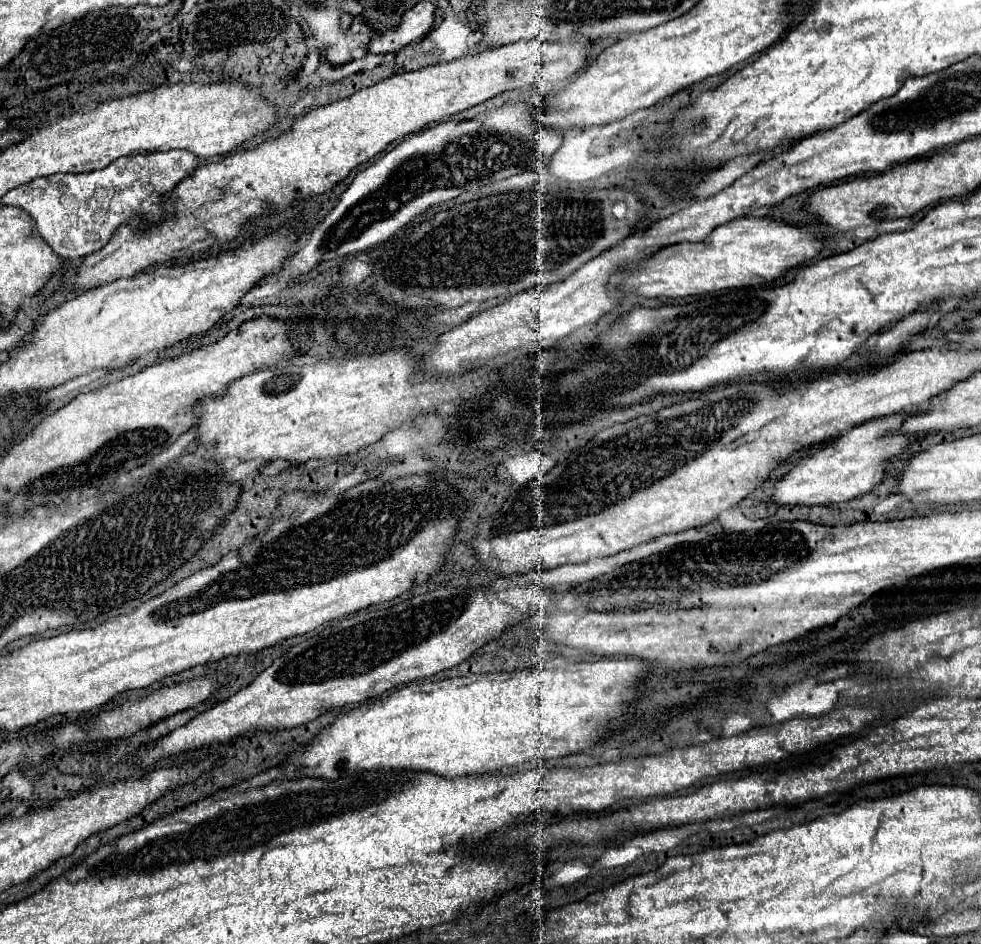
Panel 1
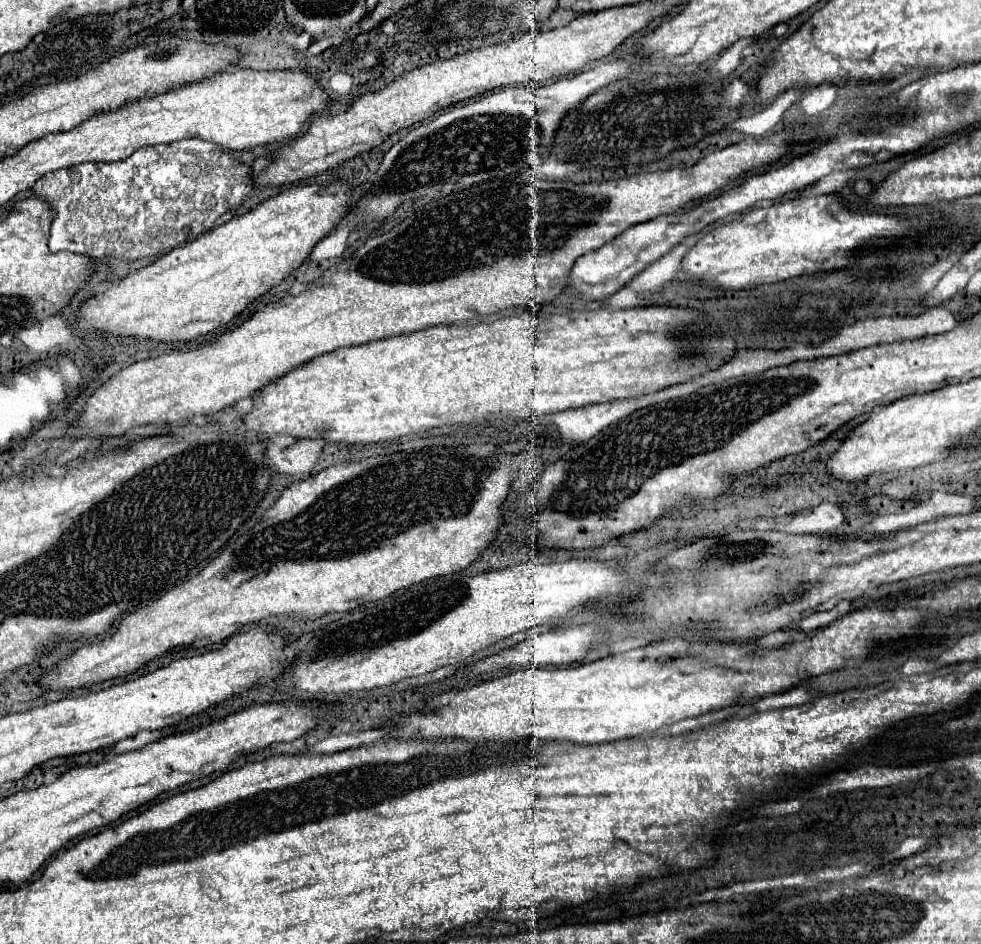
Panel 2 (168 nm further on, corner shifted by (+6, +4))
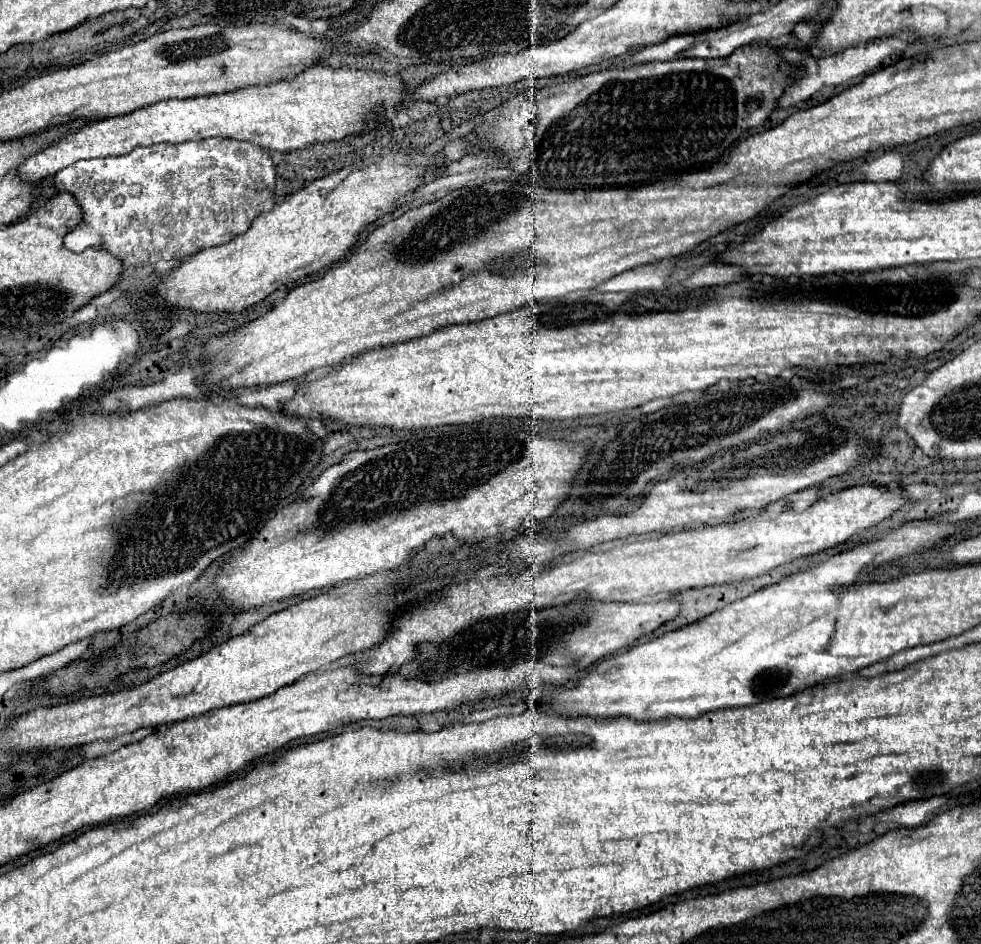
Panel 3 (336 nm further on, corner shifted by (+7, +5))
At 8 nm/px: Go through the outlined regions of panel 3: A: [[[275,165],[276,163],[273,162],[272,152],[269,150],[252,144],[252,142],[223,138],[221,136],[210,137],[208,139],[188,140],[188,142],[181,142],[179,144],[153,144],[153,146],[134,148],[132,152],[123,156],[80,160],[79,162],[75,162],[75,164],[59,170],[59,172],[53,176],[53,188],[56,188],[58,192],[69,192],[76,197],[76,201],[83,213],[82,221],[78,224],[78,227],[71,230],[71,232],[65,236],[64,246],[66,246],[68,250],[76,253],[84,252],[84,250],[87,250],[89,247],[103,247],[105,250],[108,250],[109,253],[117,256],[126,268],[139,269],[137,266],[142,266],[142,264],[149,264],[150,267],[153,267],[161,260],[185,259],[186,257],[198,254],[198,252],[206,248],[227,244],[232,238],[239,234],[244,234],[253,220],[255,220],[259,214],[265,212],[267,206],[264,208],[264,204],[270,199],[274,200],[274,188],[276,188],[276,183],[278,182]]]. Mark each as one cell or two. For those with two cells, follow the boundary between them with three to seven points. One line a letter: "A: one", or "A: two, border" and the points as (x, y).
A: one

